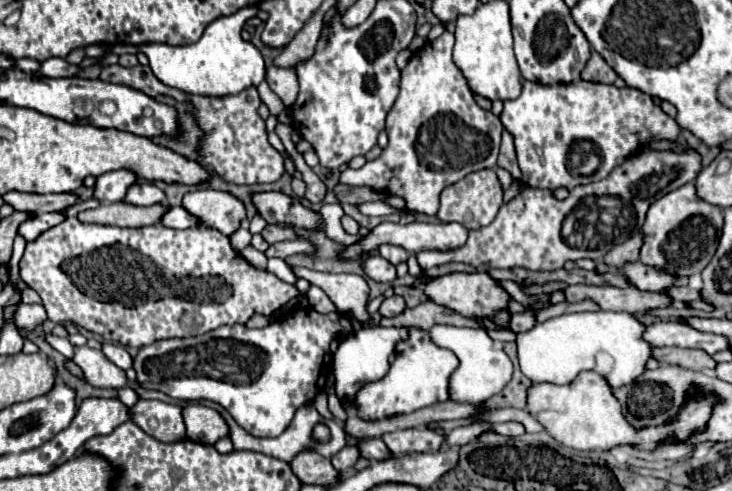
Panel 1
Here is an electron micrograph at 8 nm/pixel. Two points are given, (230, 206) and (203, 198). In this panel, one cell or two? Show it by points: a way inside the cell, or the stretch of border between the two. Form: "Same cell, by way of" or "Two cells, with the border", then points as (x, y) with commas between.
Same cell, by way of (216, 197)

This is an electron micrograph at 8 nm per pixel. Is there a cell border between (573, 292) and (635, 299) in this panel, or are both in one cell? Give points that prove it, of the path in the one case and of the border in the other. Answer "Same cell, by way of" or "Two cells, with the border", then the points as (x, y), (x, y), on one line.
Same cell, by way of (605, 290)

